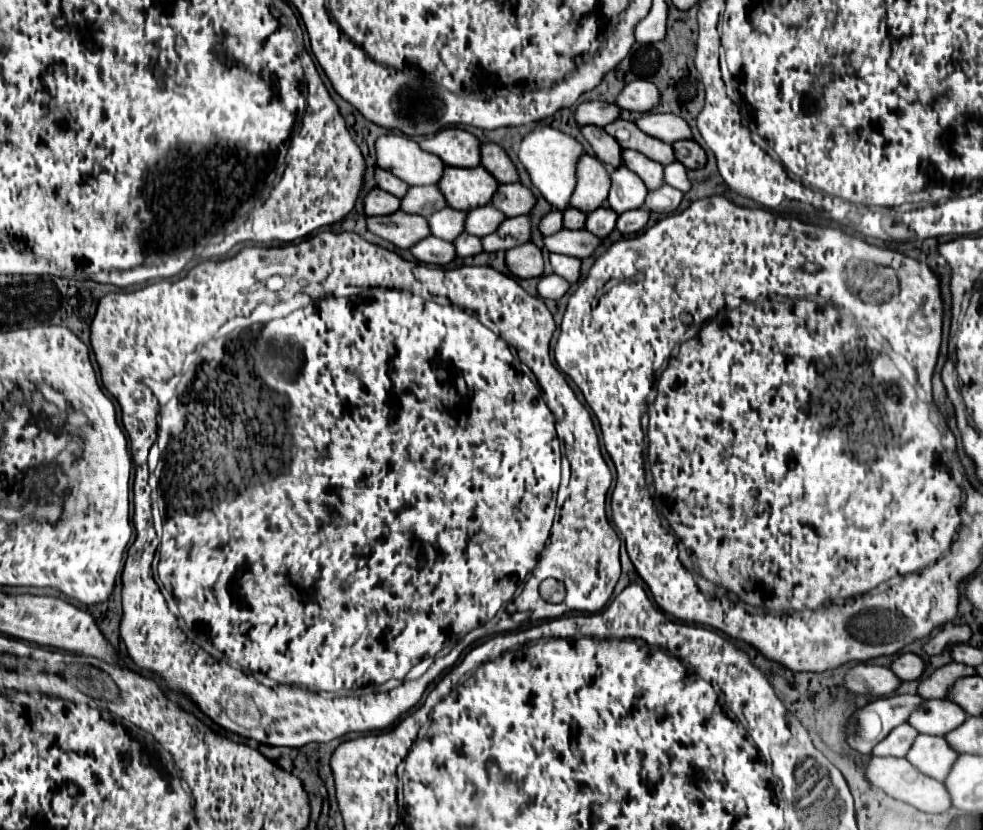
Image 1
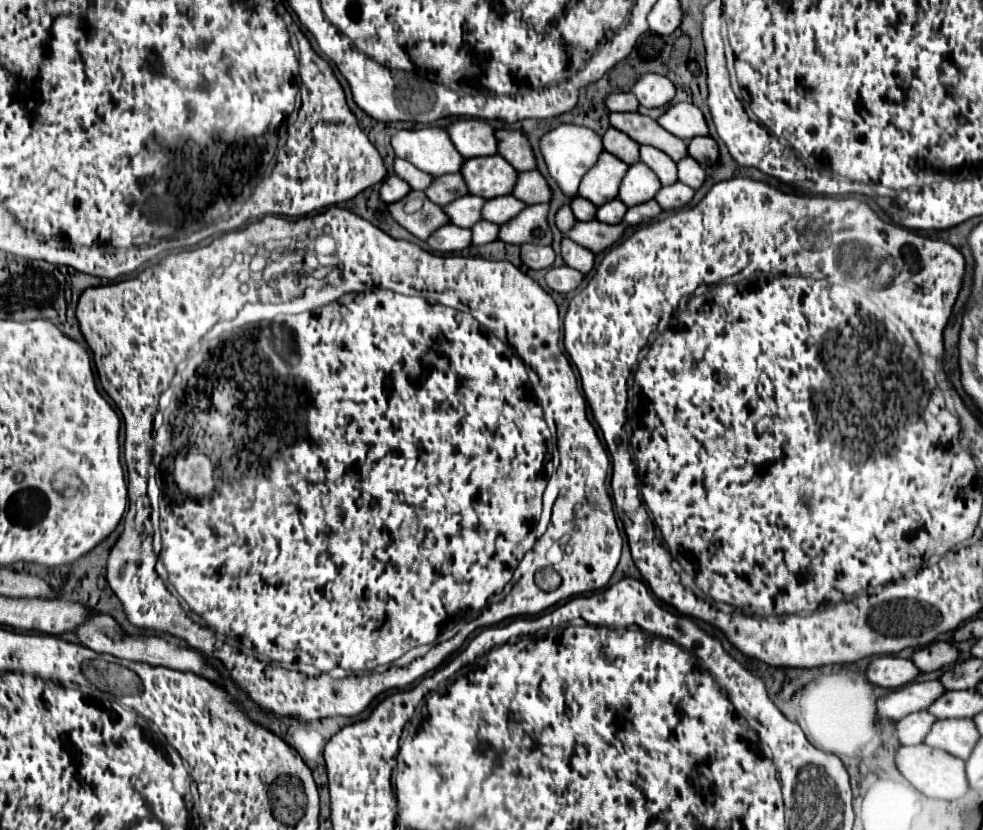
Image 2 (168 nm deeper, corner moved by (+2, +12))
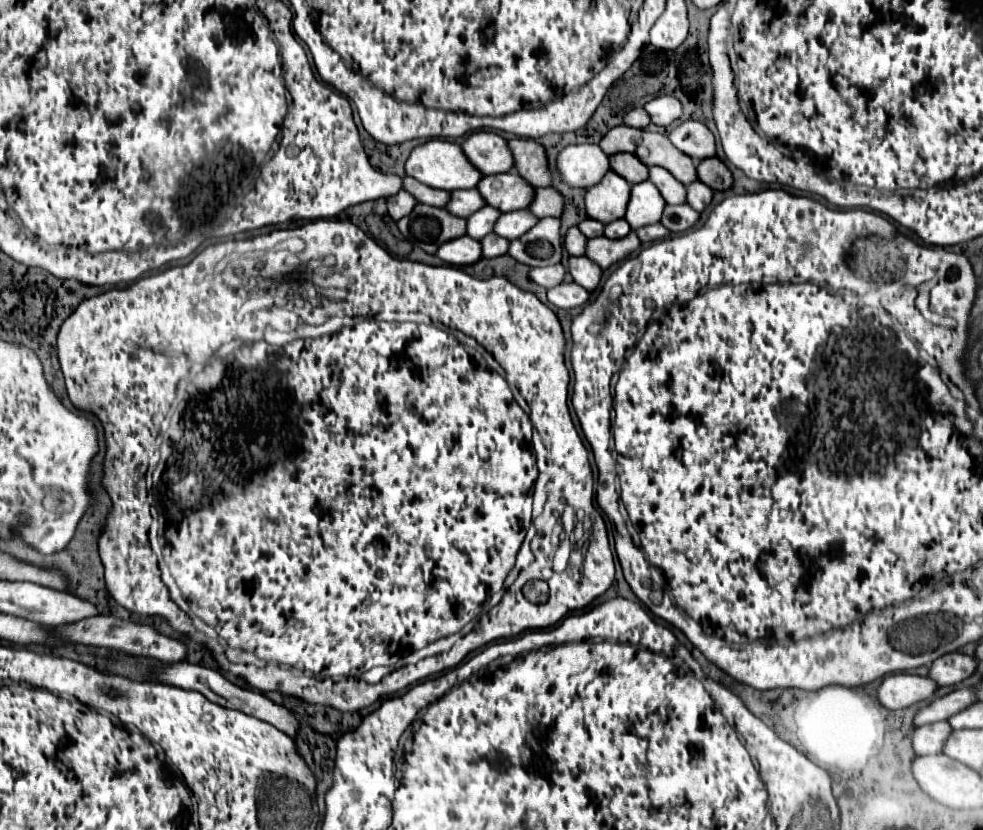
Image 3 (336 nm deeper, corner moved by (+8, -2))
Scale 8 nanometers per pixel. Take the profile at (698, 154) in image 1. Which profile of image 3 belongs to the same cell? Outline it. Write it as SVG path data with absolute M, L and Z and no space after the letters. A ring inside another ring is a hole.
M711 157L711 159L701 161L699 167L697 167L697 173L699 173L699 179L705 185L709 185L713 191L727 191L733 185L731 171L717 157Z

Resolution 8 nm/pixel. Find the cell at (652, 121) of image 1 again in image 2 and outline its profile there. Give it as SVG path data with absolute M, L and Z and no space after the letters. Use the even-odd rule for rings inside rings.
M675 103L671 105L659 119L657 123L667 129L671 135L679 139L693 139L699 135L707 135L707 123L703 113L691 105L691 103Z

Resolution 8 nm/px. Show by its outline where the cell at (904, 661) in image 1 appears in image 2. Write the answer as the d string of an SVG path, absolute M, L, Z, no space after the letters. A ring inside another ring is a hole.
M937 641L933 645L915 649L911 655L911 661L915 663L915 667L919 667L919 671L935 671L949 663L955 663L955 659L957 659L957 649L945 641Z

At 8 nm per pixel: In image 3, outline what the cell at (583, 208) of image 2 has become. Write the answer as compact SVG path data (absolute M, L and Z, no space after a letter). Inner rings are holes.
M585 219L585 221L581 221L579 223L579 231L585 235L585 237L599 237L599 235L603 235L603 229L605 229L605 225L601 223L601 221L593 221L593 219Z

